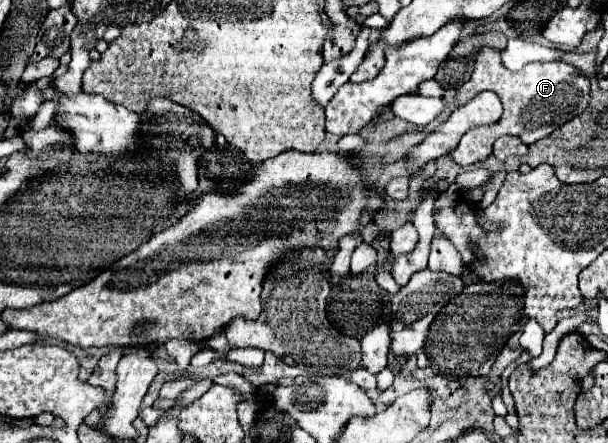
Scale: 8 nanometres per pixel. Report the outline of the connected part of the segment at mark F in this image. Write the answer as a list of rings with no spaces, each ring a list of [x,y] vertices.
[[[481,49],[475,61],[475,71],[467,83],[457,89],[457,105],[465,105],[481,91],[495,91],[503,103],[503,115],[493,125],[471,127],[459,141],[459,147],[451,157],[459,165],[471,165],[491,155],[493,143],[503,135],[515,135],[525,145],[531,145],[555,129],[563,127],[573,117],[581,115],[589,103],[589,79],[581,71],[563,61],[551,63],[527,63],[521,71],[509,71],[501,63],[501,53],[497,49]]]

